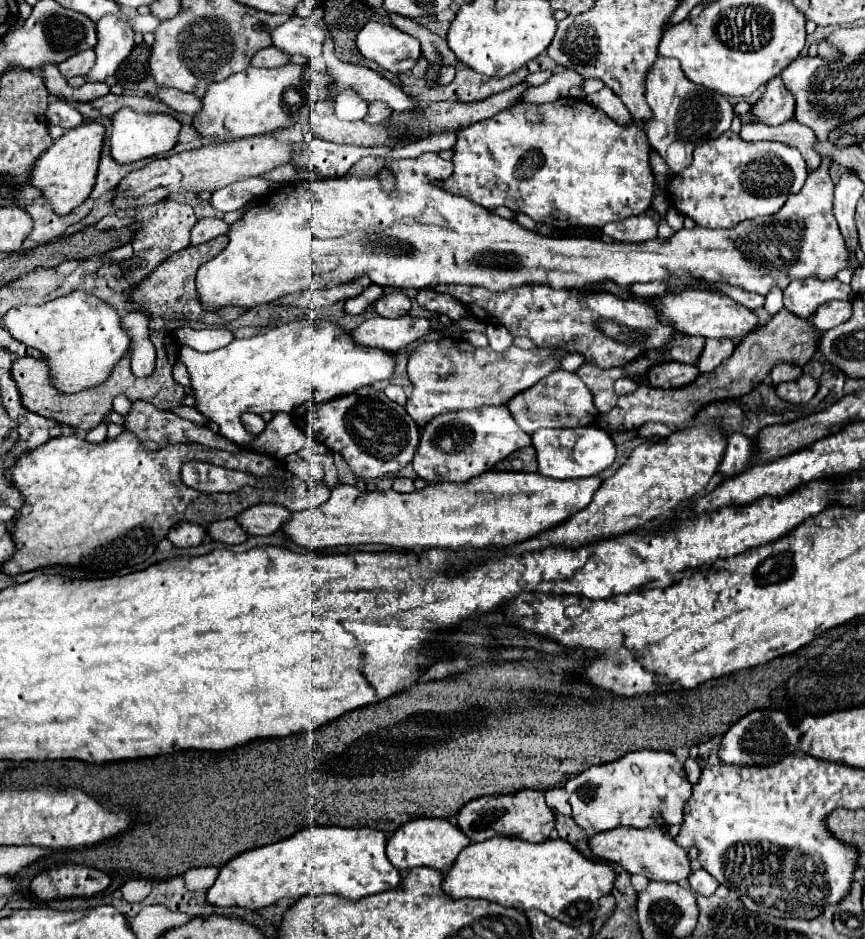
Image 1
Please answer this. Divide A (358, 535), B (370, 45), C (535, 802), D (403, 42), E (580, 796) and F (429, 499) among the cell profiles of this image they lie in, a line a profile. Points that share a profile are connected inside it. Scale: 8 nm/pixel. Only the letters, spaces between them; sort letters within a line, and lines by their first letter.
A F
B D
C
E

